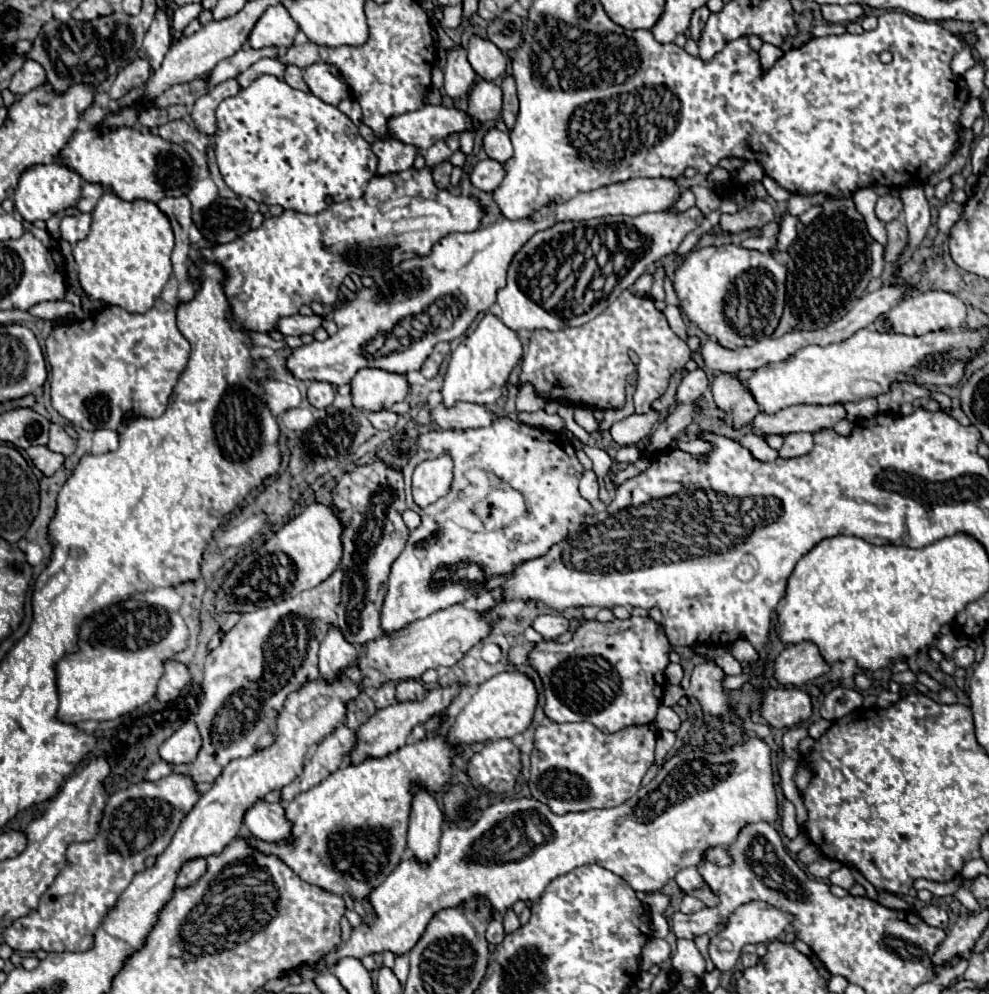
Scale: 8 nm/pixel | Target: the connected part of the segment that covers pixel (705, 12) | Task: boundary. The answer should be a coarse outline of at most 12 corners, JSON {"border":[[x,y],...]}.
{"border":[[708,6],[694,10],[690,36],[700,38],[708,16]]}

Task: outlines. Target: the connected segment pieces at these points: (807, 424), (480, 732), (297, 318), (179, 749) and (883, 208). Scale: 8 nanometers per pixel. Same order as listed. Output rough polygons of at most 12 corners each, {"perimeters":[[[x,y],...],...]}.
{"perimeters":[[[842,404],[788,406],[760,414],[752,426],[762,434],[816,432],[846,418]],[[500,672],[480,684],[448,730],[450,744],[522,734],[534,682]],[[292,314],[280,318],[276,330],[284,336],[314,334],[322,318]],[[184,722],[162,746],[168,764],[194,762],[200,734]],[[878,198],[874,212],[886,224],[900,216],[902,200]]]}

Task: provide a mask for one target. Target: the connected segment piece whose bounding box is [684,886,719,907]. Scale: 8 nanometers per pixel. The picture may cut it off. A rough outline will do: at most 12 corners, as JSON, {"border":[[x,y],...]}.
{"border":[[701,887],[689,892],[708,907],[719,903],[719,898],[709,887]]}

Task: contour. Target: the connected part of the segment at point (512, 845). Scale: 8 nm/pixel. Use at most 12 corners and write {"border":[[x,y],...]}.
{"border":[[760,738],[678,752],[622,806],[502,800],[370,894],[344,956],[504,916],[584,864],[656,892],[778,820]]}

